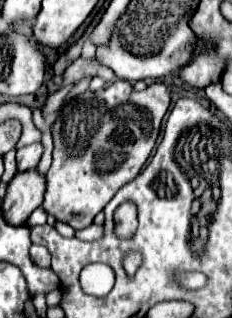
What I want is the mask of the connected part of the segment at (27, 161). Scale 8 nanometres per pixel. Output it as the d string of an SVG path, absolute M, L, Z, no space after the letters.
M35 143L23 149L17 149L17 171L31 171L37 167L43 153L43 145Z

